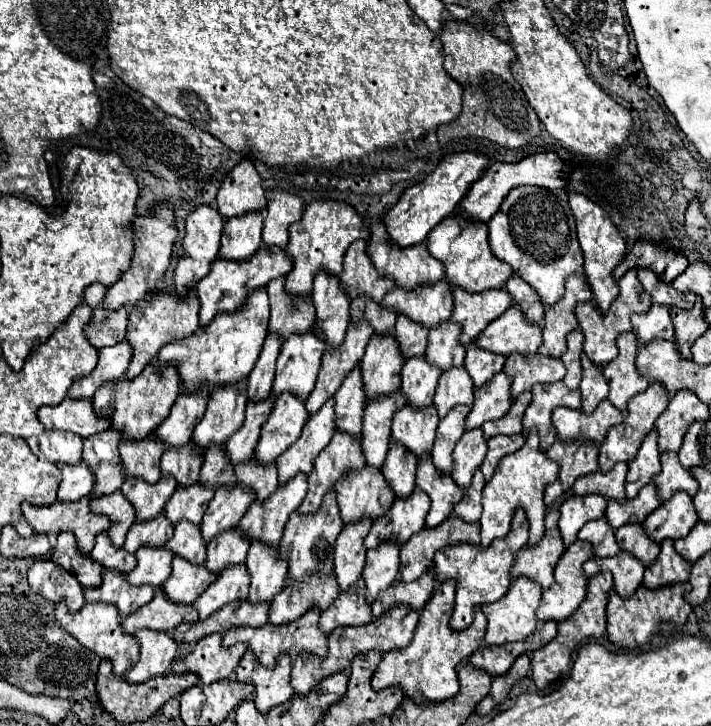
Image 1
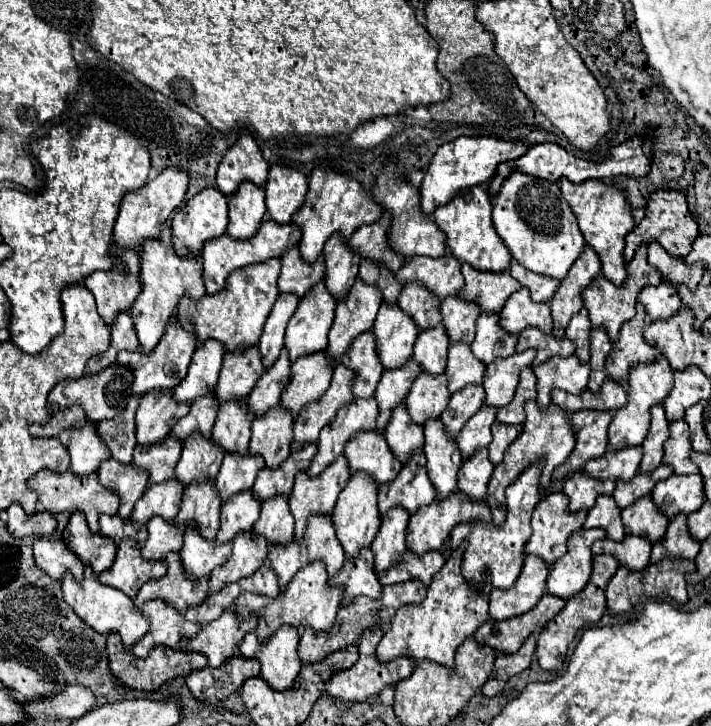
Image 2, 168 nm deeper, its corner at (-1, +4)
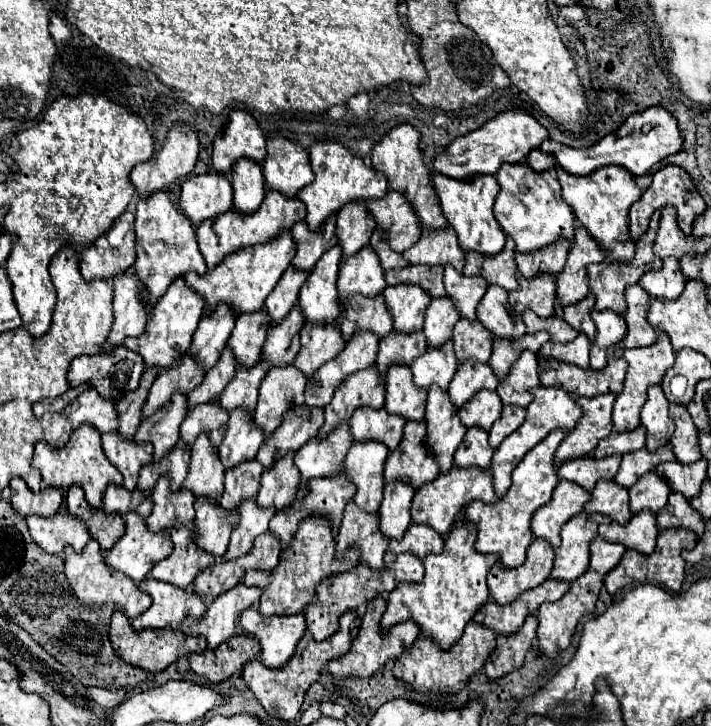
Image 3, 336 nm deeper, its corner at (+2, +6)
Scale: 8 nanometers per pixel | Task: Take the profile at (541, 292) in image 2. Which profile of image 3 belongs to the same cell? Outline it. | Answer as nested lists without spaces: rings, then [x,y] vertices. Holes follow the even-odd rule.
[[[561,239],[559,243],[551,243],[551,247],[539,249],[539,251],[531,251],[527,255],[523,253],[515,253],[515,261],[519,271],[525,277],[535,277],[539,273],[553,273],[557,275],[565,261],[567,261],[567,253],[571,249],[571,241],[569,239]]]

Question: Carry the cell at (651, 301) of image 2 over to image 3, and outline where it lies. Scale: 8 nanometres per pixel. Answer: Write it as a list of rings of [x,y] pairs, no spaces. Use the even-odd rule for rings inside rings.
[[[663,259],[663,269],[647,271],[639,283],[651,297],[677,299],[685,287],[685,275],[679,271],[677,259]]]

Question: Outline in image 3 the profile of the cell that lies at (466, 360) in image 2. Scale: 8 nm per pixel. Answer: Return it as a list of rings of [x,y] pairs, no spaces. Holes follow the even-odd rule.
[[[459,319],[453,329],[453,343],[459,363],[463,363],[465,359],[487,363],[491,357],[491,347],[493,347],[491,333],[477,319],[475,323],[467,323],[467,319]]]

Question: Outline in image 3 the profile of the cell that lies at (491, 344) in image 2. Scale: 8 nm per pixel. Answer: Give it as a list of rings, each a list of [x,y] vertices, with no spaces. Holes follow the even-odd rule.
[[[489,287],[477,307],[477,319],[493,333],[493,337],[519,339],[525,335],[525,323],[521,315],[515,315],[507,307],[507,291],[501,287]]]

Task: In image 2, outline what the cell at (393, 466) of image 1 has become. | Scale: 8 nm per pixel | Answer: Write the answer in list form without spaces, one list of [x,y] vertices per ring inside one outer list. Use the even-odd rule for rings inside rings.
[[[402,403],[392,411],[392,417],[386,427],[384,437],[388,441],[390,451],[402,465],[406,465],[412,459],[414,451],[422,449],[422,445],[424,445],[422,425],[414,425],[410,421]]]

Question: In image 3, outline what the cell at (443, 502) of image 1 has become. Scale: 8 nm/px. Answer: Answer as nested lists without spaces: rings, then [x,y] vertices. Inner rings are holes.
[[[431,387],[425,421],[427,421],[427,445],[435,453],[439,469],[449,471],[453,465],[453,453],[457,451],[467,429],[463,429],[463,423],[447,391]]]

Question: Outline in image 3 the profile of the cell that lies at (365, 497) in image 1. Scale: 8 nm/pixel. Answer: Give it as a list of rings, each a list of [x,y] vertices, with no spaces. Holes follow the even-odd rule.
[[[361,407],[355,411],[355,415],[349,419],[351,433],[355,441],[381,441],[389,447],[389,451],[395,451],[399,447],[399,441],[403,437],[403,425],[407,421],[399,419],[399,415],[387,415],[387,411],[375,411],[373,407]]]

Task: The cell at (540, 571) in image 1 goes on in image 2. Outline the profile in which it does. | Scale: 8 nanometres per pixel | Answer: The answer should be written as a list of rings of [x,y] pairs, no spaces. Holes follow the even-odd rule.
[[[552,493],[544,497],[532,515],[532,537],[524,547],[524,555],[540,557],[548,567],[566,553],[566,541],[582,529],[586,511],[570,513],[568,497]]]

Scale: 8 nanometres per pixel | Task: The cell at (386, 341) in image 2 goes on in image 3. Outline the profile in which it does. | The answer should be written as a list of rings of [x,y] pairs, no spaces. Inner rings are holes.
[[[401,283],[399,287],[385,287],[383,295],[385,295],[387,307],[393,315],[395,331],[411,333],[411,331],[419,331],[423,327],[425,309],[431,303],[431,299],[427,299],[427,293],[423,291],[423,287],[407,287]]]

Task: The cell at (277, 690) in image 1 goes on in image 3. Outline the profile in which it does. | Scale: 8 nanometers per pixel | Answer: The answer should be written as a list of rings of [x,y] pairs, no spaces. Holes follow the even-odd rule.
[[[253,607],[253,611],[243,611],[241,615],[241,627],[245,633],[255,635],[261,643],[261,661],[267,663],[267,667],[271,669],[279,669],[287,663],[287,659],[291,659],[291,655],[295,653],[295,645],[297,641],[305,635],[305,619],[303,615],[271,615],[271,619],[263,619],[263,615],[259,615],[259,611]]]

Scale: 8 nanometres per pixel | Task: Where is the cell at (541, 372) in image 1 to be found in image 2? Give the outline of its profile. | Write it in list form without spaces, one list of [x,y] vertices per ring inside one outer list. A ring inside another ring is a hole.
[[[526,329],[518,335],[518,351],[524,351],[524,345],[530,345],[536,351],[536,357],[532,361],[532,369],[546,363],[550,357],[570,357],[574,355],[574,343],[570,339],[558,341],[552,335],[542,333],[540,329]]]

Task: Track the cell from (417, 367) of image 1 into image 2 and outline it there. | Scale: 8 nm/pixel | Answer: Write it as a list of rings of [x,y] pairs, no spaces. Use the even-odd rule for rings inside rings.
[[[438,325],[436,329],[428,329],[418,335],[414,343],[412,359],[426,371],[428,375],[442,375],[446,369],[446,353],[448,353],[448,337],[444,327]]]

